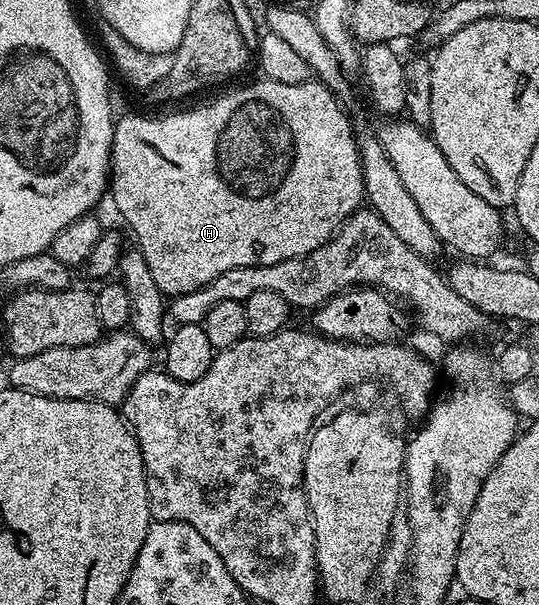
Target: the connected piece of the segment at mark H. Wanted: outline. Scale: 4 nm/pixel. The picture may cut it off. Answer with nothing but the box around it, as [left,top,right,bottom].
[108,79,366,299]

